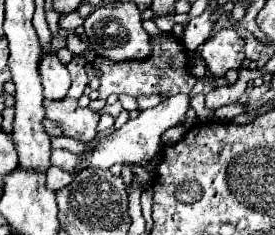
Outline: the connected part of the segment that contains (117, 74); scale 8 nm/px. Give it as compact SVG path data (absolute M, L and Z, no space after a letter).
M153 38L153 54L147 60L129 60L129 62L113 62L105 60L101 56L95 58L93 66L101 72L99 80L99 98L107 100L111 94L129 94L133 98L139 96L151 96L151 94L163 94L173 96L173 94L189 94L191 88L195 86L197 78L189 74L187 70L187 52L179 40L173 38Z

